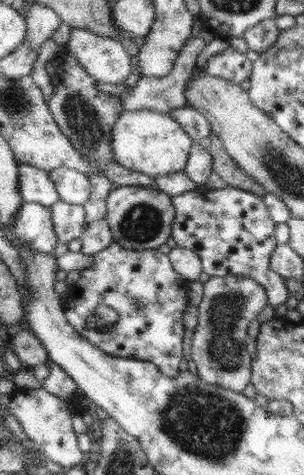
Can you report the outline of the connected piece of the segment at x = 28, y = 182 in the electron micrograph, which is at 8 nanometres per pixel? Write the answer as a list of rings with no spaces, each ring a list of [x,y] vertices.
[[[19,165],[19,192],[24,202],[39,203],[48,208],[61,201],[49,174],[29,165]]]

